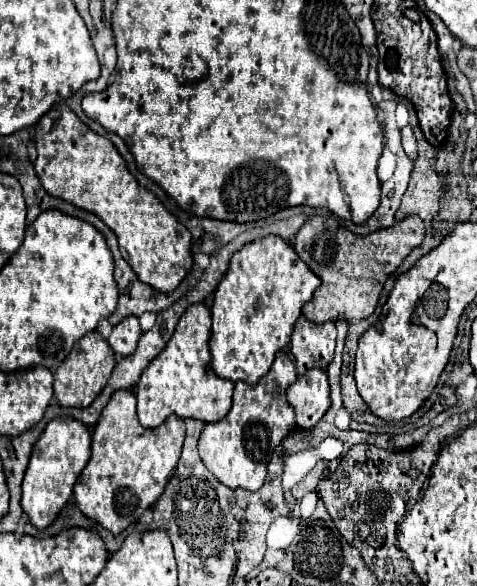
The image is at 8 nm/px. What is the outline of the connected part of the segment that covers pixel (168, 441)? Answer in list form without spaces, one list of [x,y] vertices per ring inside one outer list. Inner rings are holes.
[[[119,390],[103,408],[93,430],[91,460],[75,482],[77,508],[111,534],[121,534],[127,526],[151,508],[169,482],[185,440],[185,424],[177,416],[169,416],[159,428],[145,428],[135,416],[135,394]]]

